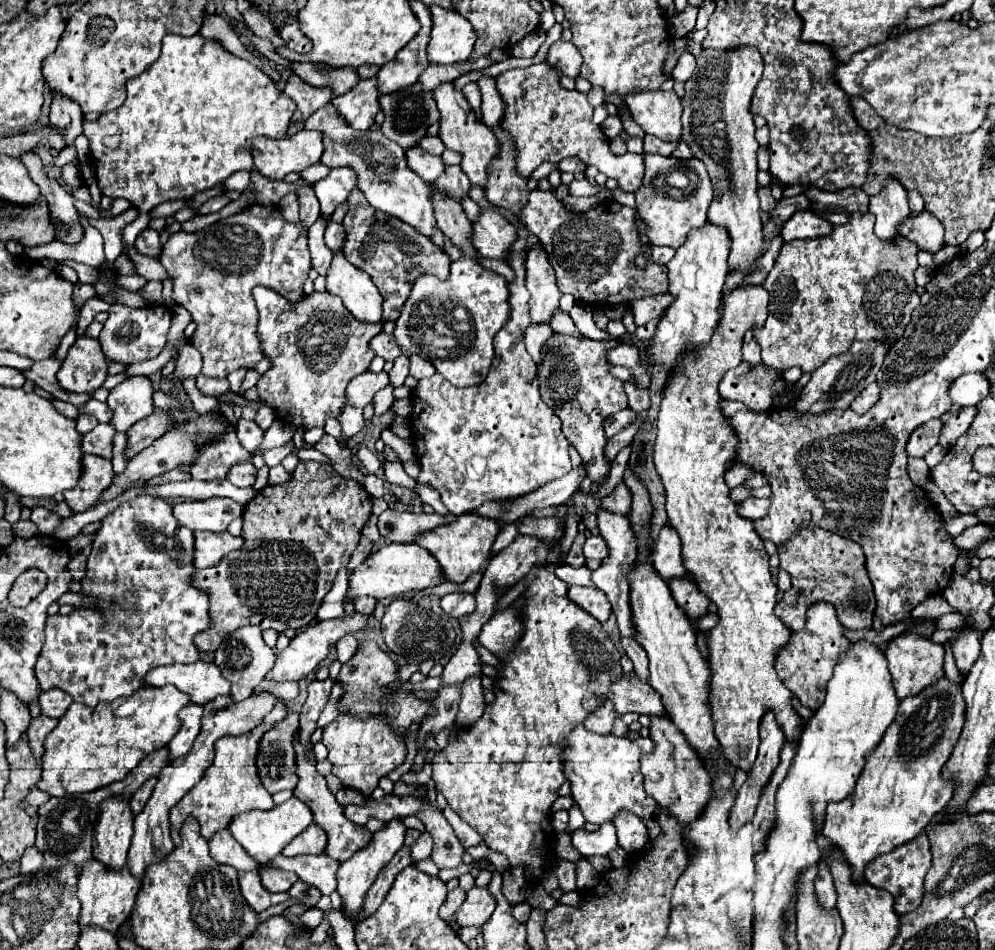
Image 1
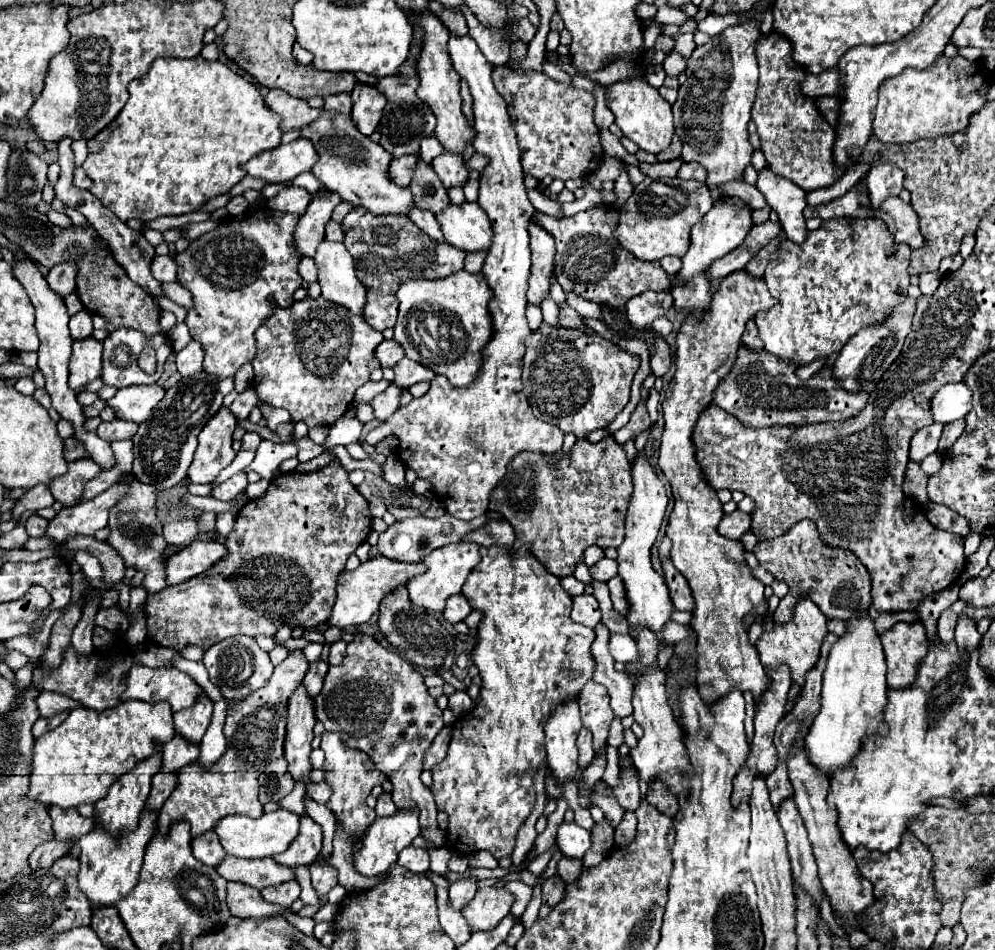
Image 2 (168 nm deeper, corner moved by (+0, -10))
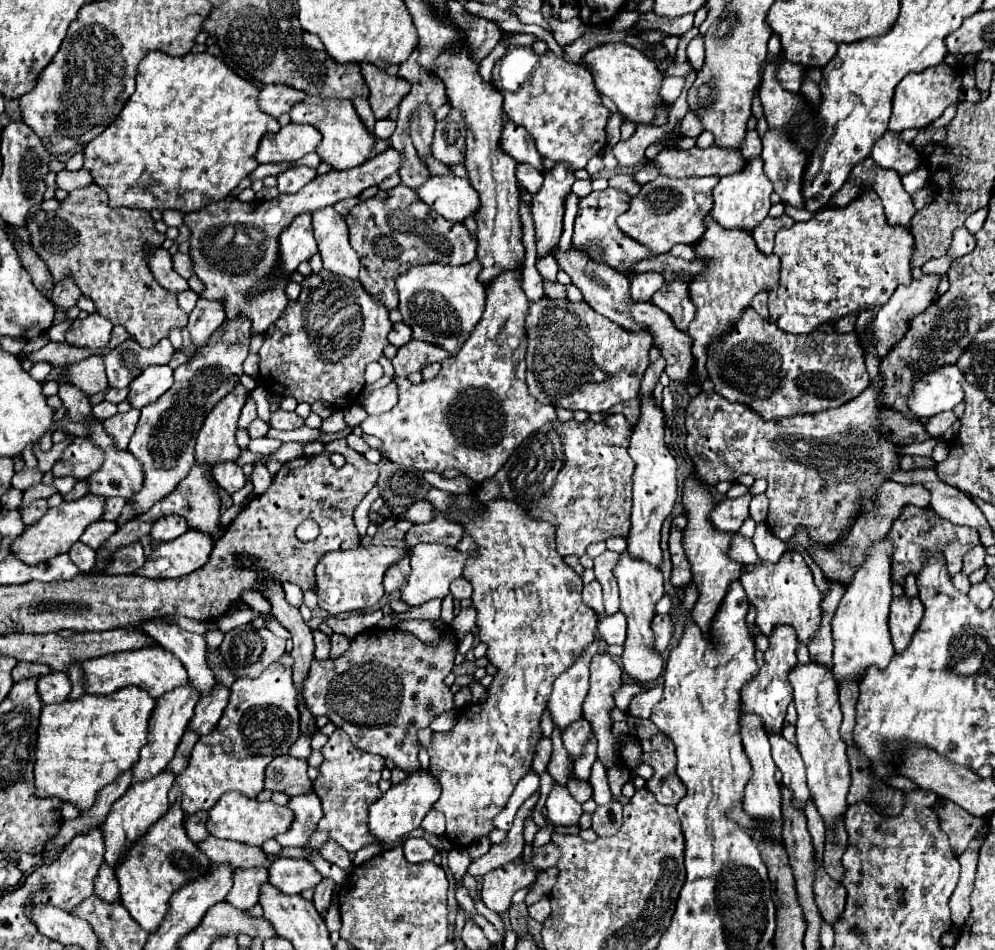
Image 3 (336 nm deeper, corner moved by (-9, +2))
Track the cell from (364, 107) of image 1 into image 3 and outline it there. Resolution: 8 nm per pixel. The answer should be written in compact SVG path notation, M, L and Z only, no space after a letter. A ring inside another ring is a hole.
M362 63L362 77L370 89L370 105L376 119L386 119L388 113L408 95L410 83L400 77L390 77L386 71Z

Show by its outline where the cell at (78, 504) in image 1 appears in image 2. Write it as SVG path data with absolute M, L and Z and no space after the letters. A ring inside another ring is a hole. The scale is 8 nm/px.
M77 459L67 463L69 471L65 475L59 475L59 479L53 479L49 485L51 495L63 503L65 507L71 507L77 503L77 499L83 493L83 485L97 477L101 473L99 465L91 463L91 459Z

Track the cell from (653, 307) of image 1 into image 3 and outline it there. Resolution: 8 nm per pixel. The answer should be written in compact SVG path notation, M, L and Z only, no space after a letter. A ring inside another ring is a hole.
M636 273L632 275L630 295L636 301L652 301L652 295L664 285L664 277L660 273Z

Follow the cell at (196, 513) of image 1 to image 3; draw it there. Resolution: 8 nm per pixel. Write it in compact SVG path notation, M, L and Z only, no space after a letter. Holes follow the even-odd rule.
M164 515L154 523L150 537L158 541L172 541L186 533L186 527L186 519L180 519L180 515Z

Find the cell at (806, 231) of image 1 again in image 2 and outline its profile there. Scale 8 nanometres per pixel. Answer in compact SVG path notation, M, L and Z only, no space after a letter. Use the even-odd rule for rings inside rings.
M769 167L759 171L755 187L763 193L767 205L779 215L785 237L795 243L803 243L809 233L803 217L803 209L807 207L805 191L793 181L773 173Z

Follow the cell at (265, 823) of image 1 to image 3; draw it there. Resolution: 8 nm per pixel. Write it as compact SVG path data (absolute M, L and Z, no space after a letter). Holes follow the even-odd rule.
M224 793L222 799L208 811L208 831L218 839L230 839L246 845L262 845L268 839L288 831L292 825L292 809L276 805L272 801L260 803L256 799L248 799L240 793Z

